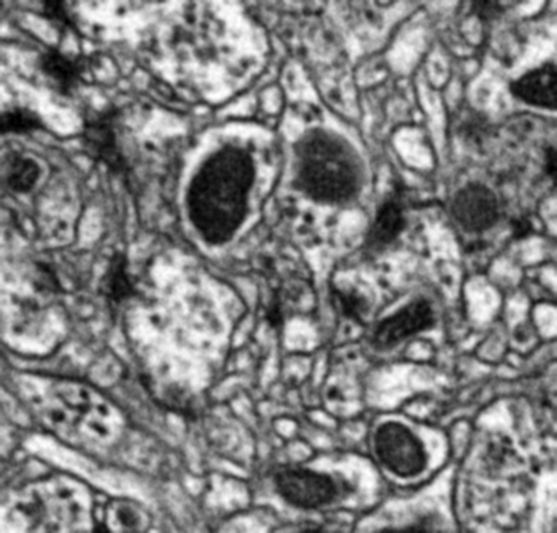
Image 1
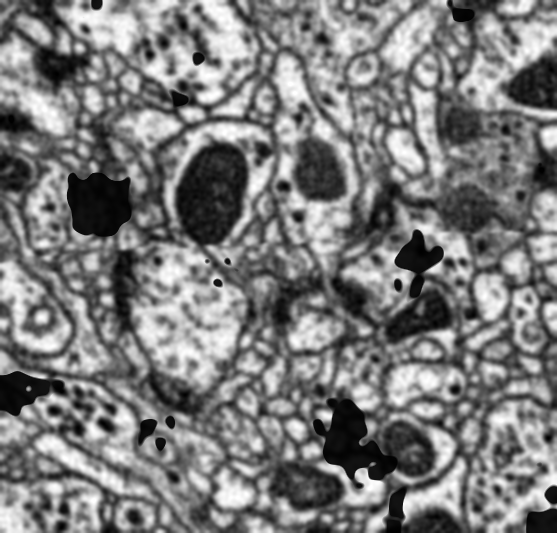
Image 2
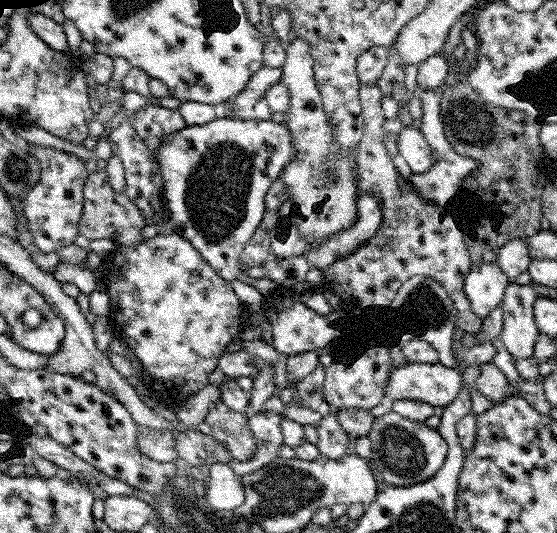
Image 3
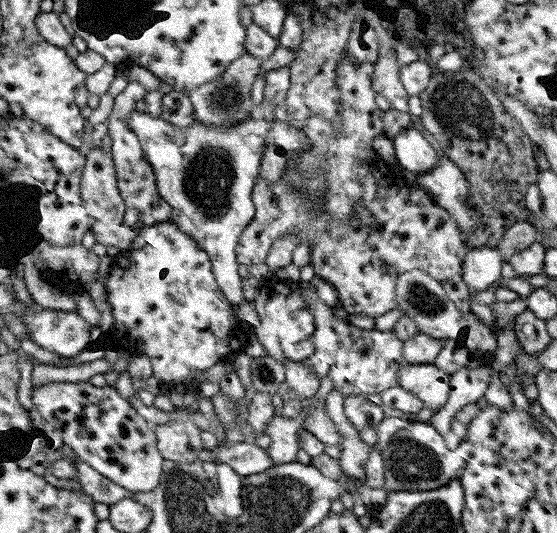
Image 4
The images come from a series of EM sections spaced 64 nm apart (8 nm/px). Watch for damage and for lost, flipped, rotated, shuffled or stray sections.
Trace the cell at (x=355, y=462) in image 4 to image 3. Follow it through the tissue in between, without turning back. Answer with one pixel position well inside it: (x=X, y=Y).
(x=333, y=440)

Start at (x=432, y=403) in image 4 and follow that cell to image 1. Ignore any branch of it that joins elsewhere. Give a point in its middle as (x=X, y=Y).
(x=389, y=387)

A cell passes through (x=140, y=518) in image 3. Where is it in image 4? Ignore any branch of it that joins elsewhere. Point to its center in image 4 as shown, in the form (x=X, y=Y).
(x=127, y=516)

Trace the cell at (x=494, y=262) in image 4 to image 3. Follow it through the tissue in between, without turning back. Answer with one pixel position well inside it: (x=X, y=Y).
(x=486, y=285)

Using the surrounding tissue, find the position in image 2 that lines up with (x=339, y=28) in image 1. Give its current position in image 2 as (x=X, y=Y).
(x=331, y=29)

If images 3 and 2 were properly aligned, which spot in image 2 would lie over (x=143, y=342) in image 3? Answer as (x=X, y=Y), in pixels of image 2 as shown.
(x=151, y=341)

